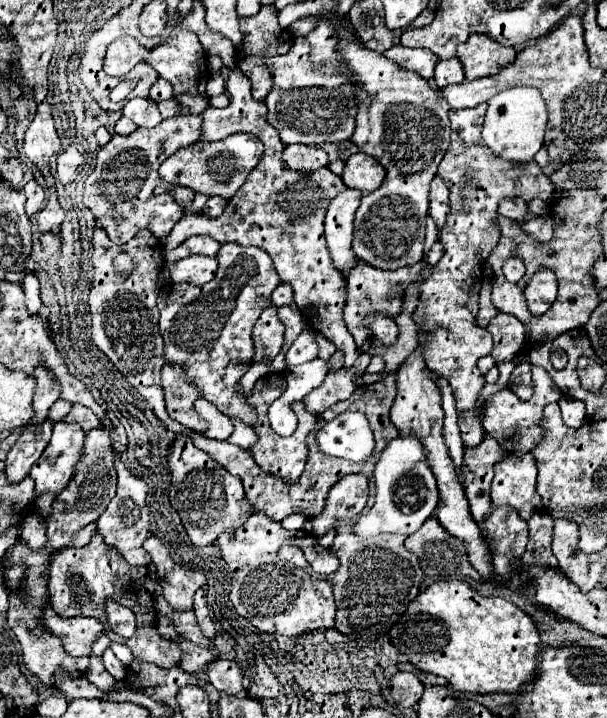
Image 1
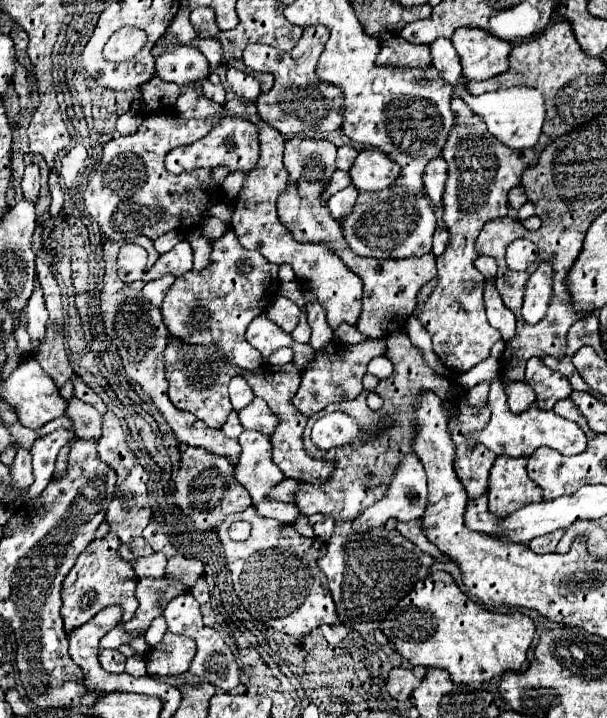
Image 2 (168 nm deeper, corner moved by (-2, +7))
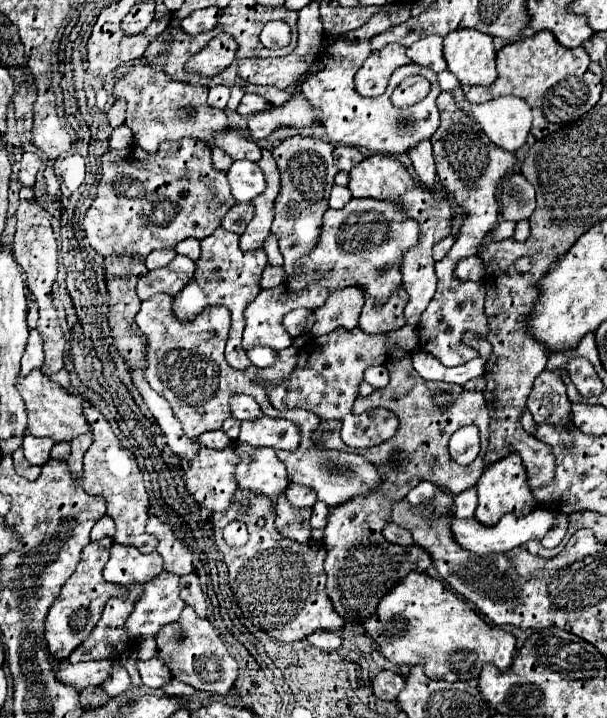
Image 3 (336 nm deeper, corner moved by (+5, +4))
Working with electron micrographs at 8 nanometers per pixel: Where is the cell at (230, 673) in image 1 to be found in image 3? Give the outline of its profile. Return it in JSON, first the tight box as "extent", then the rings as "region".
{"extent":[155,606,239,696],"region":[[[185,606],[179,620],[175,624],[167,626],[163,632],[159,632],[159,636],[155,636],[155,638],[157,638],[159,656],[171,670],[173,678],[177,678],[201,692],[209,692],[215,696],[229,694],[229,690],[233,688],[233,684],[237,680],[239,664],[229,654],[223,640],[217,636],[215,628],[211,626],[211,622],[207,618],[199,618],[191,606]]]}

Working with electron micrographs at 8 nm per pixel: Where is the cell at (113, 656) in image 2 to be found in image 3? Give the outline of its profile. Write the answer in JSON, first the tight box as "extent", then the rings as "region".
{"extent":[55,658,113,692],"region":[[[111,658],[97,662],[81,662],[81,664],[69,664],[65,660],[55,670],[55,676],[57,680],[63,680],[63,684],[73,686],[77,692],[81,692],[87,686],[99,686],[103,680],[107,680],[111,666],[113,666]]]}

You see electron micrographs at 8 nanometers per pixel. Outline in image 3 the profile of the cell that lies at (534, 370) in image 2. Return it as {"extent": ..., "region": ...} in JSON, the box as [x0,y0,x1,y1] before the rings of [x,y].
{"extent":[527,370,571,428],"region":[[[543,370],[529,394],[527,408],[537,424],[551,424],[567,428],[571,420],[571,404],[559,372]]]}

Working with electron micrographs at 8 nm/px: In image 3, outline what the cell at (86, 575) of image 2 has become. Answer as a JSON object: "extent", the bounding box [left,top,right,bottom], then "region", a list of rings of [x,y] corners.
{"extent":[45,538,127,660],"region":[[[103,538],[101,542],[89,542],[83,548],[81,560],[77,570],[73,572],[73,576],[63,584],[59,598],[53,602],[53,606],[47,612],[45,618],[45,640],[47,640],[47,650],[55,660],[65,660],[69,658],[69,654],[87,640],[87,636],[91,634],[91,630],[97,626],[101,612],[105,608],[105,602],[111,596],[121,596],[127,594],[125,586],[119,584],[111,584],[103,580],[103,568],[109,560],[109,550],[111,550],[111,540]]]}

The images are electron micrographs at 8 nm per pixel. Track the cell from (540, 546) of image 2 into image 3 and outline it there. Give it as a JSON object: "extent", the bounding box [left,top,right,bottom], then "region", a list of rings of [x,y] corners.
{"extent":[541,514,569,548],"region":[[[567,514],[559,516],[557,524],[551,528],[551,532],[547,532],[547,536],[541,540],[541,544],[543,544],[545,548],[555,548],[555,546],[563,540],[563,536],[565,536],[565,532],[567,532],[567,526],[569,526]]]}

